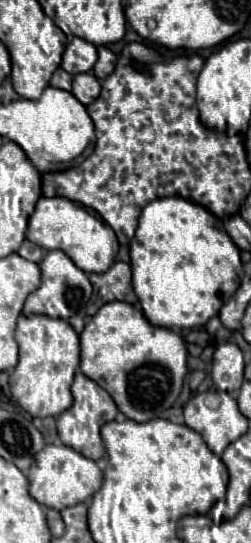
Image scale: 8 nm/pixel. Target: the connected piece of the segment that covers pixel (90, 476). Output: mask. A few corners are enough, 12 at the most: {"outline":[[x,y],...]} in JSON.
{"outline":[[47,444],[29,468],[29,494],[63,510],[103,484],[99,466]]}

